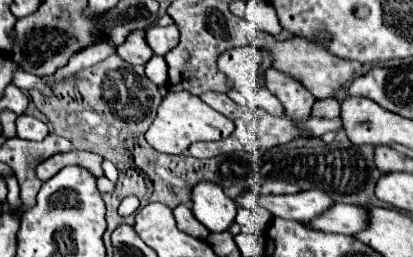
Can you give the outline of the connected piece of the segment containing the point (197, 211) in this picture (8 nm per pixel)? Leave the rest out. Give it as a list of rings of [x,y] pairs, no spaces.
[[[201,183],[193,189],[193,215],[211,233],[227,231],[235,221],[235,213],[237,205],[233,205],[233,199],[227,197],[219,185]]]

